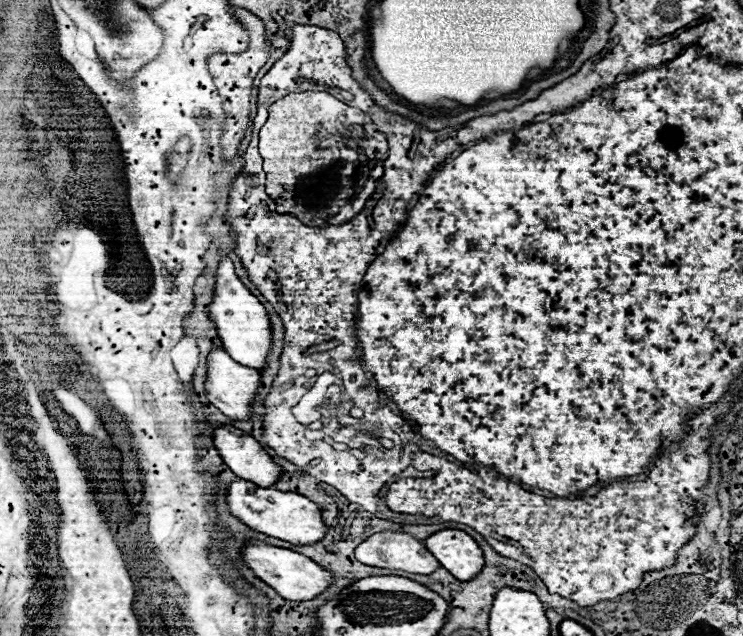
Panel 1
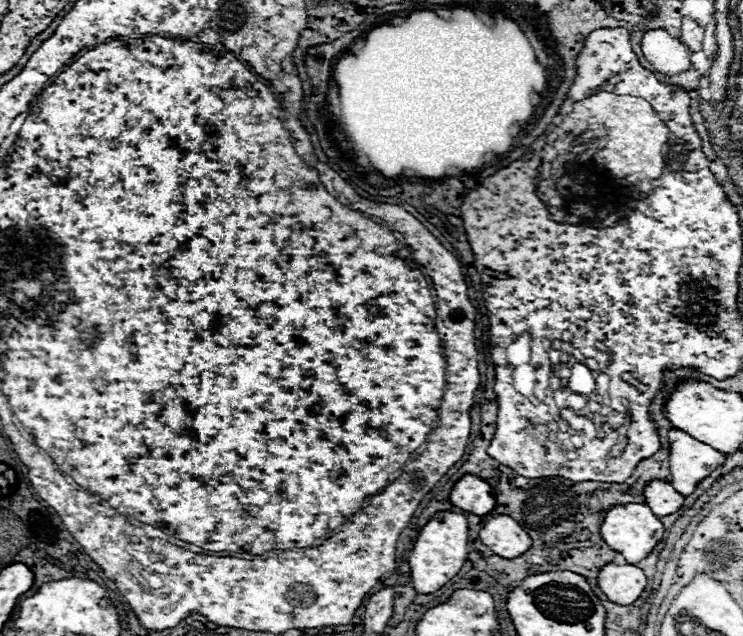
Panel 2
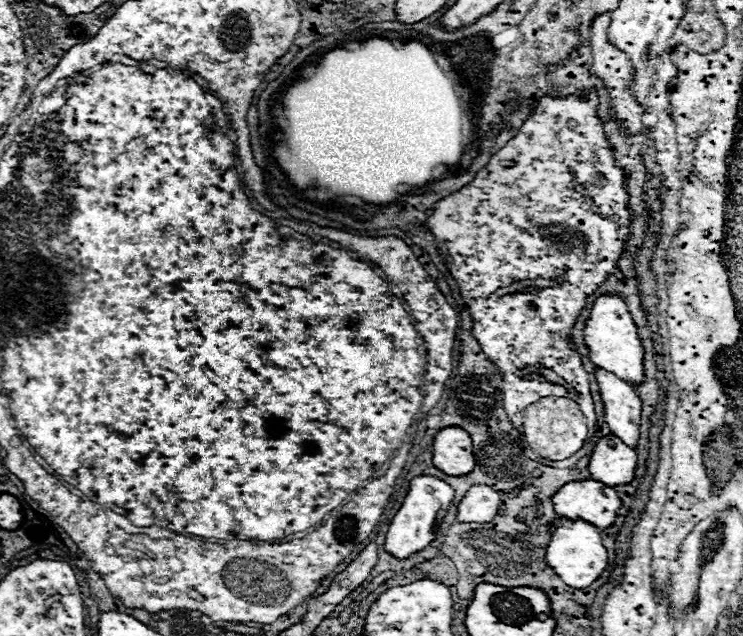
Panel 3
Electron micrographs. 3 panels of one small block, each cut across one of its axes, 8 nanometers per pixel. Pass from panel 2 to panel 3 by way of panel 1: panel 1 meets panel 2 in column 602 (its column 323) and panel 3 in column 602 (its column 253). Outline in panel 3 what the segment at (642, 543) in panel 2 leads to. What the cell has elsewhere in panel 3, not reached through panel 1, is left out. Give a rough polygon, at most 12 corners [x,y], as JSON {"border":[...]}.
{"border":[[588,478],[552,496],[556,514],[604,530],[622,502],[614,488]]}

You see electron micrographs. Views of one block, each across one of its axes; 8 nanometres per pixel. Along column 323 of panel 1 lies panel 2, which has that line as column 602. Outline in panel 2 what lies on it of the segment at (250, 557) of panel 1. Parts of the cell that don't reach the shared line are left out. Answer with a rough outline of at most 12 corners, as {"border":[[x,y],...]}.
{"border":[[608,562],[598,588],[614,604],[632,604],[646,586],[634,564]]}

